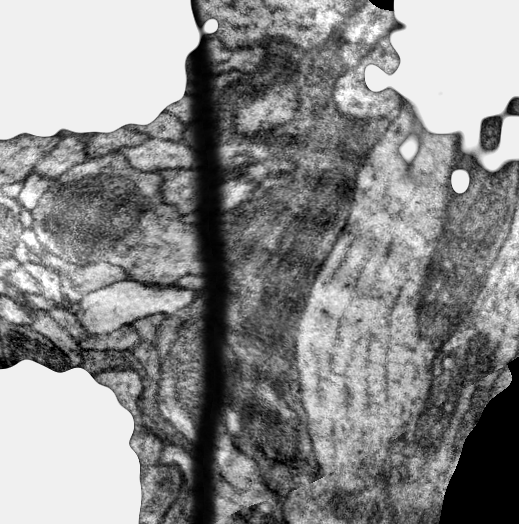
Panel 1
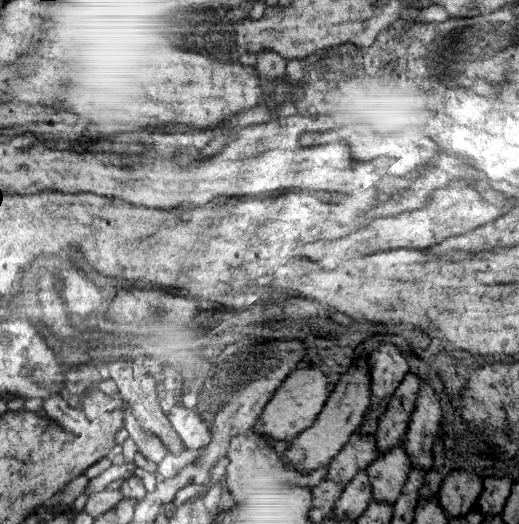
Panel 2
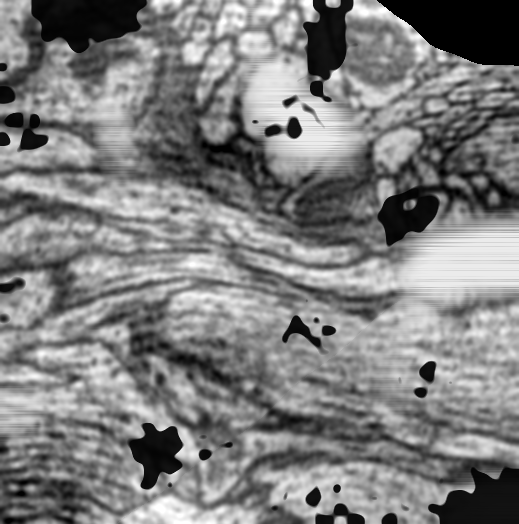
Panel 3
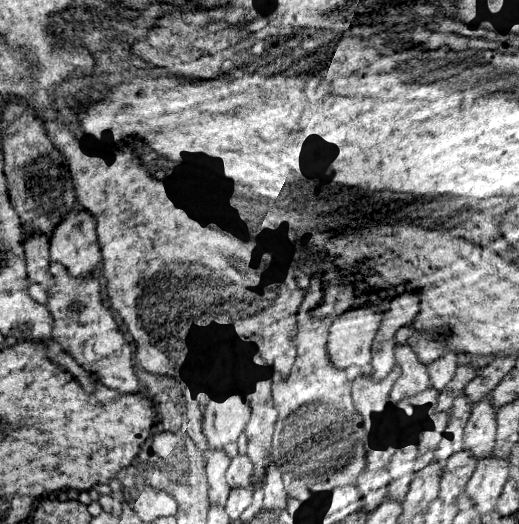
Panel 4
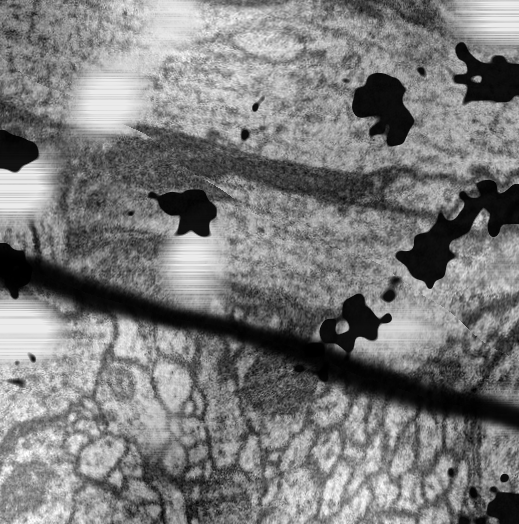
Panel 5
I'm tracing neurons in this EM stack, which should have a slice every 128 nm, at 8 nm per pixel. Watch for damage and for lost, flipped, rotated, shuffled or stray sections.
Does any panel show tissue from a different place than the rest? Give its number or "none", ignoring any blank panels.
none

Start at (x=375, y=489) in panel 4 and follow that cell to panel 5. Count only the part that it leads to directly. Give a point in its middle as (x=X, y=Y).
(x=329, y=449)

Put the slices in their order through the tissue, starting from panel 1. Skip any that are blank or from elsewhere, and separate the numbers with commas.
1, 4, 5, 2, 3

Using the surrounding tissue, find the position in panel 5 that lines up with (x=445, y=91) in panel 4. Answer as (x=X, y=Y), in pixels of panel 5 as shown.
(x=327, y=62)

